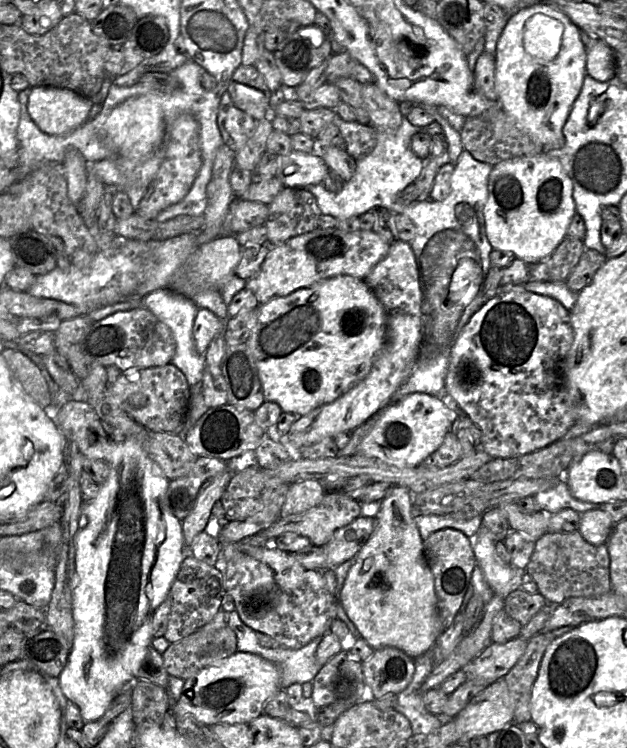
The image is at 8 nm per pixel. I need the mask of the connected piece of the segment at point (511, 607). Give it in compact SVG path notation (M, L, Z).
M518 589L505 598L503 609L511 618L524 626L547 603L547 600L540 593L529 594Z

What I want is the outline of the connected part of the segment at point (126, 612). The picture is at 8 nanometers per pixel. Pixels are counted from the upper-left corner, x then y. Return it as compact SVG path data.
M127 414L117 418L111 435L114 452L109 475L97 496L81 506L75 539L77 585L72 592L74 638L59 684L67 700L79 707L84 724L102 717L119 691L136 678L153 639L154 613L169 597L181 564L189 554L182 521L172 513L166 497L170 480L145 449L144 438L148 432Z

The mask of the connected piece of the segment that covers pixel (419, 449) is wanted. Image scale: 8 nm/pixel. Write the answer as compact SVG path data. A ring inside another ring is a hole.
M410 394L372 417L373 428L362 440L357 454L374 457L399 468L419 466L442 445L457 415L437 396Z

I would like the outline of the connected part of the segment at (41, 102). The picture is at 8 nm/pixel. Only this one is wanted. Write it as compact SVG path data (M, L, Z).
M35 86L28 111L39 129L49 135L66 135L87 121L93 103L90 98L66 88Z

